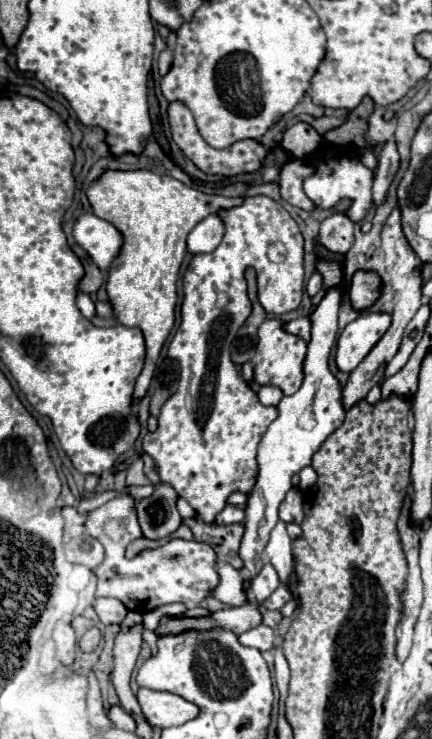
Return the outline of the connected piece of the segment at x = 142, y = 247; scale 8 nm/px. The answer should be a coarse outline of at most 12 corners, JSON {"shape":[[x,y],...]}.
{"shape":[[152,170],[86,192],[124,234],[108,296],[146,338],[146,396],[174,328],[188,232],[240,206]]}

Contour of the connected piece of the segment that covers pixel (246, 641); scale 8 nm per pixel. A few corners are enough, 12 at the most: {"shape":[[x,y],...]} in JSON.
{"shape":[[260,626],[240,634],[242,646],[260,652],[274,646],[272,628]]}

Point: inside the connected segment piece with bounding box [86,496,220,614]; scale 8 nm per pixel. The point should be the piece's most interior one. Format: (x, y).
(184, 571)

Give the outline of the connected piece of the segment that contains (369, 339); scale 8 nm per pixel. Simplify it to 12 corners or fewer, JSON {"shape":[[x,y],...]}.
{"shape":[[366,312],[340,334],[336,364],[352,372],[390,328],[390,314]]}

